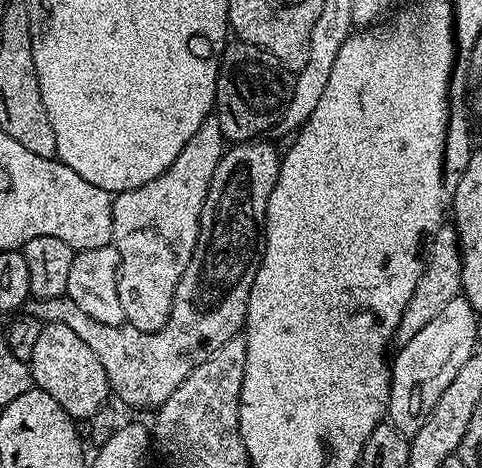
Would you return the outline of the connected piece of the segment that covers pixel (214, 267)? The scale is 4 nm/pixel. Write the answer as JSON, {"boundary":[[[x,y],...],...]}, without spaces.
{"boundary":[[[263,138],[249,139],[246,143],[229,146],[214,169],[214,177],[202,205],[196,248],[190,257],[190,265],[186,265],[186,273],[182,273],[178,281],[178,289],[174,289],[170,317],[161,331],[143,331],[127,325],[102,325],[102,321],[94,321],[94,317],[89,317],[83,309],[74,305],[74,301],[62,295],[31,304],[30,314],[38,317],[41,323],[66,325],[74,329],[74,333],[78,333],[78,337],[82,337],[82,341],[86,341],[90,349],[94,349],[98,361],[102,361],[102,369],[106,369],[111,394],[122,400],[129,409],[159,409],[166,397],[170,397],[170,393],[174,393],[174,389],[178,389],[178,385],[182,385],[182,381],[186,381],[186,377],[190,377],[190,373],[194,373],[194,369],[198,369],[202,361],[222,349],[222,345],[226,345],[230,337],[243,332],[244,319],[248,316],[250,289],[254,285],[254,277],[264,256],[266,209],[270,193],[278,181],[282,158],[279,150],[276,152],[270,144],[264,142]]]}

